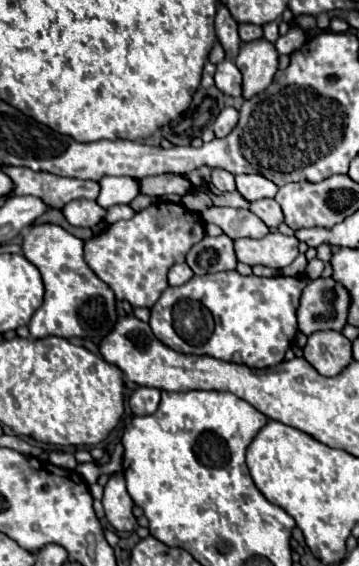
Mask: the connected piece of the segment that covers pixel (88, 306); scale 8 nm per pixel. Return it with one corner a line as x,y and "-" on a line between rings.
42,223
42,225
30,225
24,229
24,241
22,241
22,251
24,257
36,265
36,269
42,275
44,281
44,303
42,307
32,315
30,321
30,335
34,339
42,339
48,335
56,335
56,337
94,337
94,339
102,339
116,323
116,299
112,289
100,281
96,277
96,273
88,267
86,259
84,259
84,241
74,237
72,233
68,233
66,229
62,229
60,225
54,223

